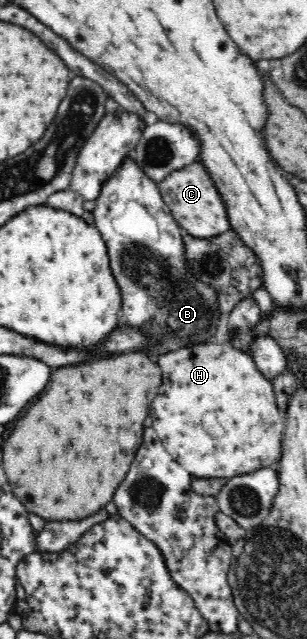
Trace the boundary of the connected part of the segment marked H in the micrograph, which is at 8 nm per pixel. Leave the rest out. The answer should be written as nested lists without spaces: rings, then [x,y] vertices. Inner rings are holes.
[[[229,340],[213,341],[211,344],[197,344],[193,348],[181,348],[159,356],[159,368],[167,376],[165,394],[157,396],[151,404],[151,422],[165,444],[165,450],[171,454],[179,452],[177,462],[195,478],[223,478],[249,474],[259,468],[267,468],[281,456],[283,440],[283,418],[273,396],[271,382],[257,370],[249,354],[233,348]],[[219,402],[219,420],[199,420],[207,412],[217,412]]]

